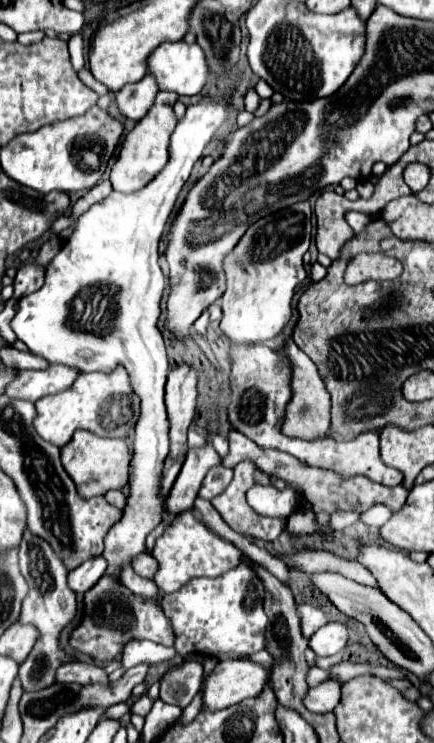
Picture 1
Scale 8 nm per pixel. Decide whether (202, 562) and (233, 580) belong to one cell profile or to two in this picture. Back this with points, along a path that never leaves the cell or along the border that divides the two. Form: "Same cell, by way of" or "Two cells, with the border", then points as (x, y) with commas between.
Two cells, with the border (162, 595), (178, 592), (186, 583), (189, 583), (189, 580), (196, 577), (221, 577), (225, 572), (236, 568), (241, 563), (242, 557), (245, 556)

